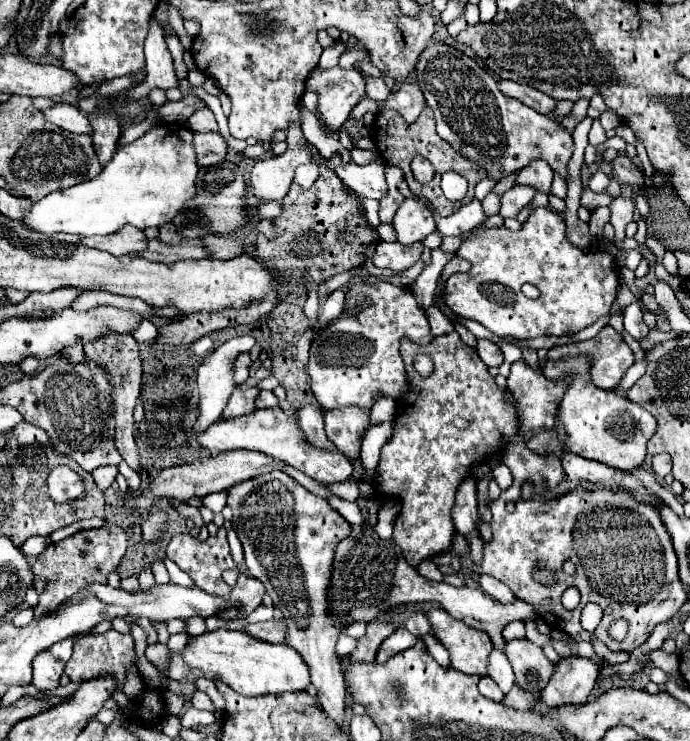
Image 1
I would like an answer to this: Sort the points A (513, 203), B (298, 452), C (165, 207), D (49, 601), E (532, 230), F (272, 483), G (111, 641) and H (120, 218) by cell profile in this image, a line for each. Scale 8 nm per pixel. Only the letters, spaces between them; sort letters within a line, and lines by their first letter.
A
B
C H
D
E
F
G

